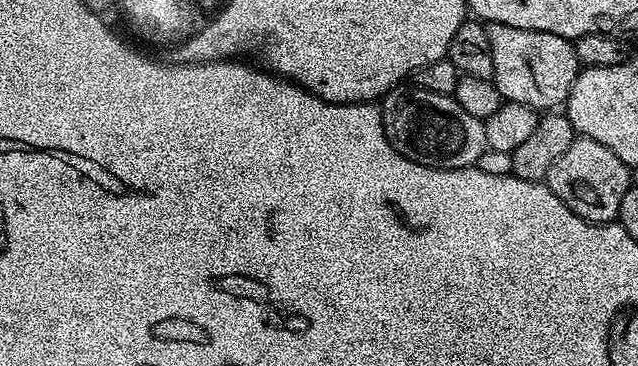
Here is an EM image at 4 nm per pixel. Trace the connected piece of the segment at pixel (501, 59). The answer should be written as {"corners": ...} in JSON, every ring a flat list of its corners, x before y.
{"corners":[[486,25,492,47,494,86,507,102,515,101,535,111,554,111,565,106,580,72,575,42,544,31,528,31,507,25]]}

